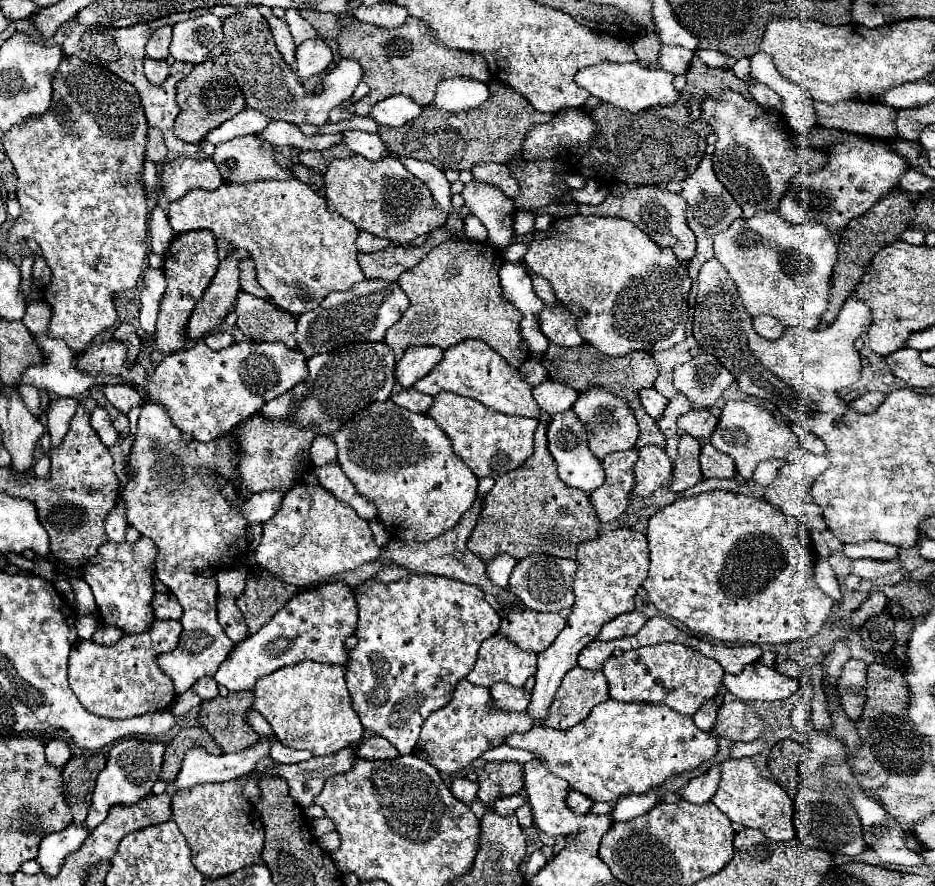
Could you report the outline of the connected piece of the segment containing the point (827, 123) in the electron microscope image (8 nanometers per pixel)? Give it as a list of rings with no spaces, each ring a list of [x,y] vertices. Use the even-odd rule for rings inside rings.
[[[813,101],[817,111],[817,123],[827,129],[843,129],[877,139],[895,139],[895,117],[897,111],[883,103],[863,101],[839,101],[827,105]]]

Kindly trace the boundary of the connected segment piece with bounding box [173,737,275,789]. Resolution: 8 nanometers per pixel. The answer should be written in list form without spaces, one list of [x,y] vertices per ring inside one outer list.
[[[261,737],[251,749],[219,757],[209,755],[199,745],[193,745],[183,757],[181,771],[177,773],[173,787],[187,789],[203,783],[223,783],[233,781],[243,773],[251,773],[255,769],[255,763],[269,755],[269,747],[273,741],[273,737]]]

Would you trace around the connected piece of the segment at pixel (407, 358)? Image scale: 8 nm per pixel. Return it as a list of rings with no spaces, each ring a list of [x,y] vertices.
[[[411,347],[397,363],[395,379],[401,383],[401,387],[413,387],[413,383],[425,377],[441,357],[443,349],[439,347]]]

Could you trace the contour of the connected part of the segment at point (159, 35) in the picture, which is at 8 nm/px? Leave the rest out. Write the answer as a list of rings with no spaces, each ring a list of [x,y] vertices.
[[[159,27],[151,39],[147,41],[145,55],[151,59],[165,59],[169,55],[169,43],[171,43],[171,27]]]

